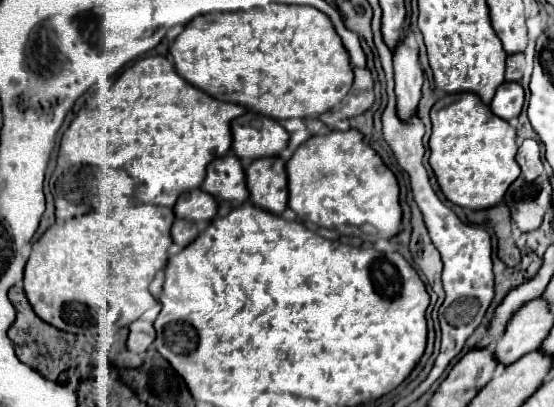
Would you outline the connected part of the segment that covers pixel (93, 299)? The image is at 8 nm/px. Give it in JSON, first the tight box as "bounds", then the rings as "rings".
{"bounds":[24,204,174,340],"rings":[[[138,204],[122,210],[94,210],[90,214],[72,218],[68,222],[50,226],[38,242],[32,244],[32,254],[24,270],[24,290],[34,308],[34,312],[48,324],[70,330],[84,332],[90,324],[92,336],[110,336],[116,340],[116,332],[130,322],[138,320],[154,302],[148,292],[148,284],[154,274],[166,264],[168,248],[172,244],[170,228],[174,222],[172,208]]]}

